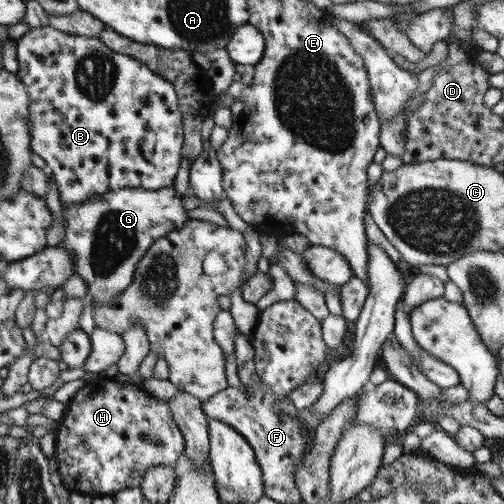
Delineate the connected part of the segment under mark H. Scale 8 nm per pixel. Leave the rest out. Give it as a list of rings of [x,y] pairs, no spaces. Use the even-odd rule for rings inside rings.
[[[100,378],[85,383],[69,400],[54,431],[53,459],[61,485],[68,493],[108,496],[124,488],[139,487],[149,467],[175,465],[184,451],[184,439],[167,408],[167,402],[151,397],[147,384],[118,383],[113,378]]]

